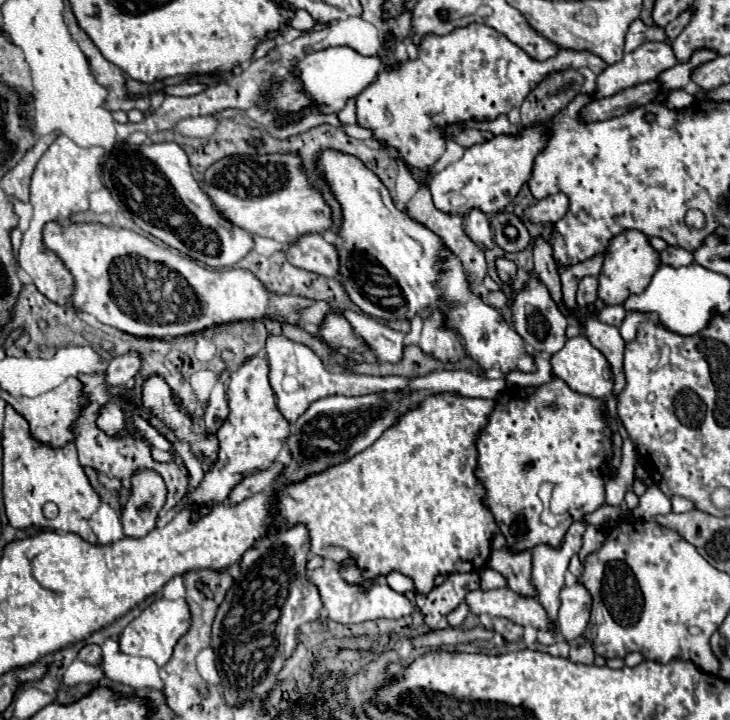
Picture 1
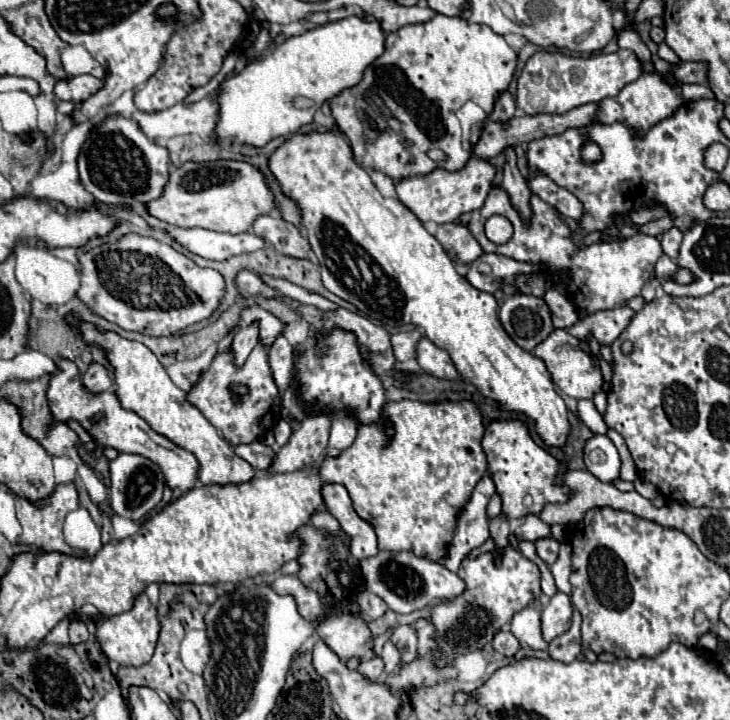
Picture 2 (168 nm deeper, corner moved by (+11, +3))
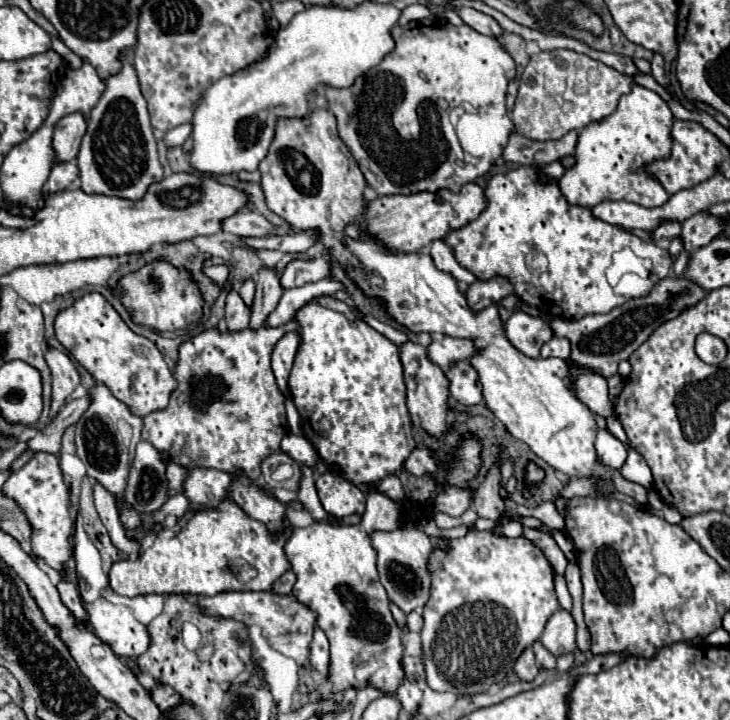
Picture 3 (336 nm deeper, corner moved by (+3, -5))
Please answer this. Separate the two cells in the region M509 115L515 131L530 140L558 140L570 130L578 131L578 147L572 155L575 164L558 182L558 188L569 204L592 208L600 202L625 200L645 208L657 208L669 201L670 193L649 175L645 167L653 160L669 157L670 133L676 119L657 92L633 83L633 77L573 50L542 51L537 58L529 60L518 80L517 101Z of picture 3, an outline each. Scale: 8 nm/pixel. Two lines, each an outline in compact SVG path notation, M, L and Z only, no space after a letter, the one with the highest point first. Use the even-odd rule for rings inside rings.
M546 50L535 59L530 59L523 75L518 80L518 96L511 115L515 131L530 140L558 140L570 130L582 130L592 122L610 116L617 109L621 96L629 94L633 87L633 77L609 68L586 54L573 50Z
M634 83L631 92L621 96L617 109L612 115L598 122L592 122L578 131L578 147L574 148L572 155L575 157L575 164L558 182L562 196L569 204L585 208L592 208L600 202L617 200L634 202L645 208L657 208L666 204L670 193L662 188L654 176L649 175L645 167L653 160L669 157L672 146L670 133L675 120L668 104L657 92Z

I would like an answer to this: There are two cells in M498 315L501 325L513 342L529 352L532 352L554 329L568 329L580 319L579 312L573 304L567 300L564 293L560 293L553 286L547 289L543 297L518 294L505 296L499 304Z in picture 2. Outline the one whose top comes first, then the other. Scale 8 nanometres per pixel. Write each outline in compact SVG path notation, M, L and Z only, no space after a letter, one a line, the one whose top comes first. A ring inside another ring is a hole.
M549 287L542 299L549 308L554 329L568 329L580 319L573 304L555 287Z
M505 296L499 304L498 315L513 342L529 352L554 330L549 308L542 297Z

